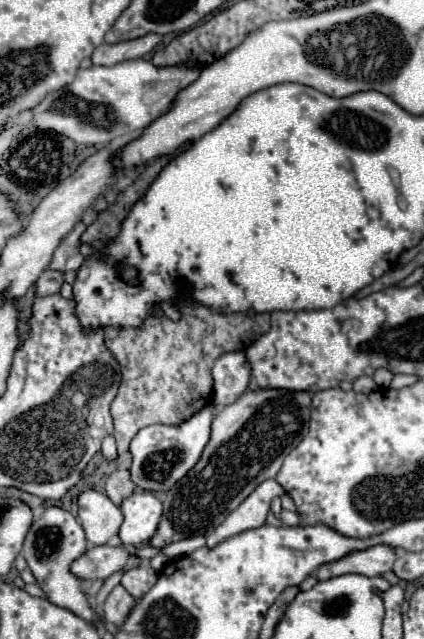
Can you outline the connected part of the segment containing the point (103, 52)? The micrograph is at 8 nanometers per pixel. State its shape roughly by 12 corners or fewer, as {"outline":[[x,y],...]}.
{"outline":[[146,34],[128,42],[102,44],[92,62],[114,66],[150,54],[164,40]]}

